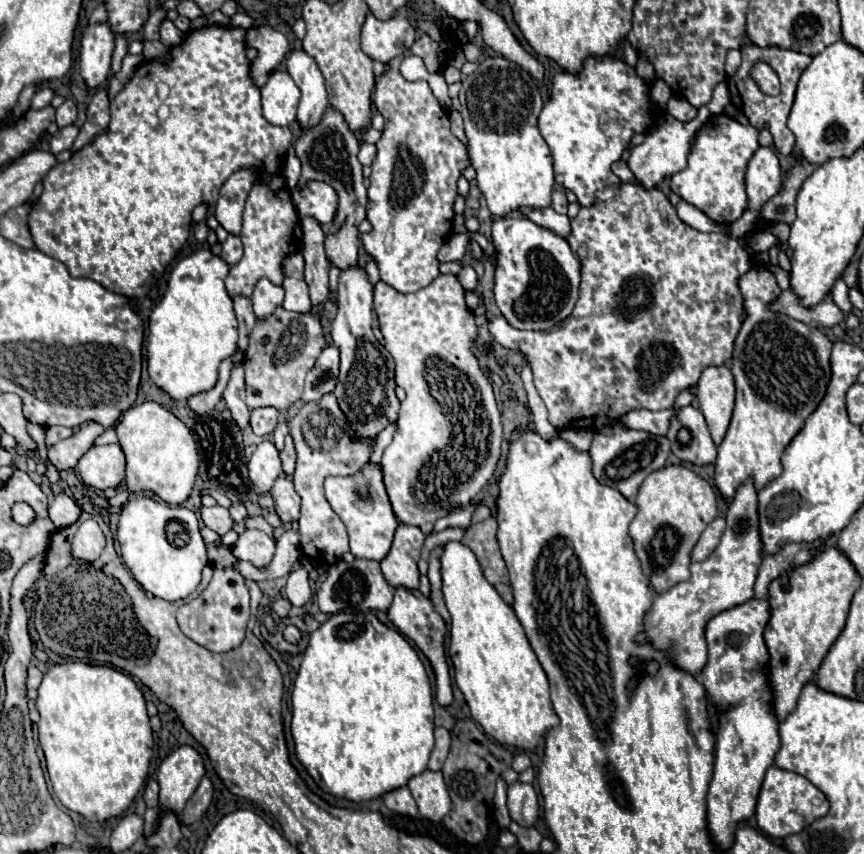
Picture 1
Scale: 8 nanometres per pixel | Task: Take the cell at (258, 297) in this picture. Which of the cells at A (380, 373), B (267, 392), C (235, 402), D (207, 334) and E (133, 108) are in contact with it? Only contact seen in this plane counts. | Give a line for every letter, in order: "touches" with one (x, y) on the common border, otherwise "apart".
A: apart
B: touches (270, 313)
C: apart
D: apart
E: touches (269, 279)

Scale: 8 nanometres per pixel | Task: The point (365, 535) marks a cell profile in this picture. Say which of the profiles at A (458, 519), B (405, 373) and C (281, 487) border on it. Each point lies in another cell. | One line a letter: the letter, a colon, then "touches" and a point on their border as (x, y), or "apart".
A: apart
B: touches (387, 494)
C: apart

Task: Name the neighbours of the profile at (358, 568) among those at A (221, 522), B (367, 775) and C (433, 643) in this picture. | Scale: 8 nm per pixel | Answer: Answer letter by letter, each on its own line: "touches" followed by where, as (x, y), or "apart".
A: apart
B: touches (352, 610)
C: touches (392, 600)

